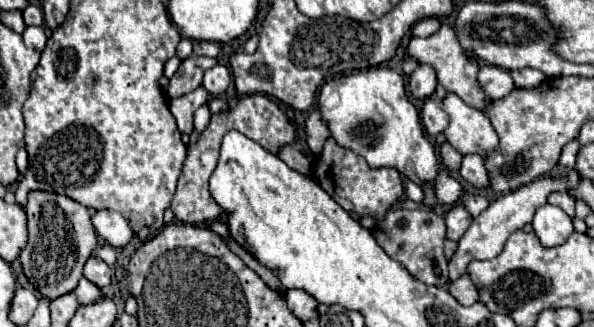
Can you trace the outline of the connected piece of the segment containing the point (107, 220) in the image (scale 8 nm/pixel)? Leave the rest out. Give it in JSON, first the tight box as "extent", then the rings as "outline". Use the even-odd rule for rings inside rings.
{"extent":[90,209,134,247],"outline":[[[110,209],[94,211],[90,221],[96,233],[104,237],[112,247],[126,247],[134,235],[132,229],[128,227],[128,221],[120,213],[110,211]]]}

